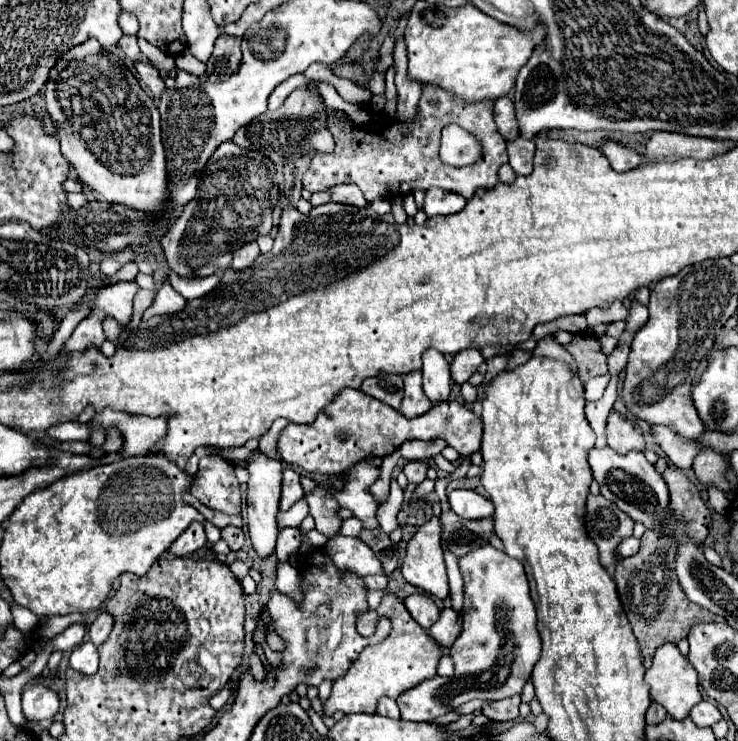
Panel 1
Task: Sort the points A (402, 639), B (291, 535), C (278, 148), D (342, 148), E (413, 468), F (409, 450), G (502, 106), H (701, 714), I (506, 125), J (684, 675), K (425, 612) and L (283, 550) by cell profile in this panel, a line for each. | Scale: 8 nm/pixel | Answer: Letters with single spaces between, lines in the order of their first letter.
A
B L
C
D
E
F
G I
H
J
K

